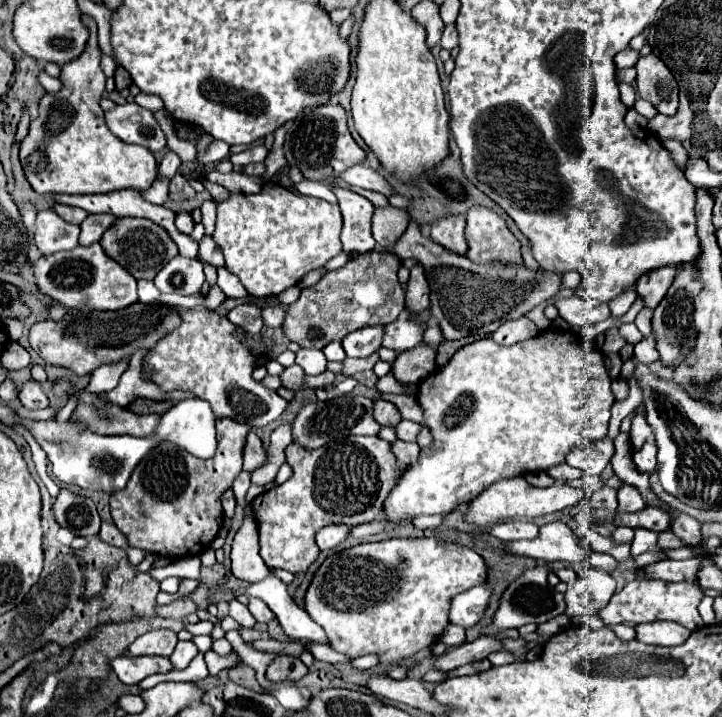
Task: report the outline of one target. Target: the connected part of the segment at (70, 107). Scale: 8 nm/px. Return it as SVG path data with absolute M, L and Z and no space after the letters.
M84 15L90 29L86 53L70 65L62 65L64 89L46 93L40 101L40 115L30 123L30 131L20 145L24 173L38 193L110 193L120 189L146 191L158 177L158 165L150 149L120 141L106 129L100 99L106 75L100 69L102 51L98 47L98 27L94 17Z

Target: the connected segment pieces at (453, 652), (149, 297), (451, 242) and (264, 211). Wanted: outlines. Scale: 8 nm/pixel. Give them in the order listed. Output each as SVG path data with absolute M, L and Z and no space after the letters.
M478 637L476 641L450 649L448 653L444 653L440 657L432 655L432 661L434 661L434 669L452 671L452 669L468 665L472 661L482 661L484 657L488 657L490 653L494 653L498 649L502 649L502 643L496 637Z
M138 281L138 295L142 303L152 303L160 297L160 291L152 281Z
M446 217L446 221L432 223L430 237L444 249L458 255L466 255L468 243L464 237L464 227L466 227L466 217Z
M264 183L260 193L256 195L230 195L226 201L218 203L216 229L212 233L212 239L224 253L226 269L242 281L248 295L272 297L292 285L298 285L298 281L308 271L320 269L328 259L336 257L342 251L340 229L342 229L342 215L338 205L318 197L292 193L282 185Z

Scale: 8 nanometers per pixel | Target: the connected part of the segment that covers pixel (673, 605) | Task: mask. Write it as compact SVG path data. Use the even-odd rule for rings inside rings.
M636 579L628 583L622 593L614 593L610 603L598 613L598 617L604 621L604 625L616 625L616 623L652 623L652 621L676 621L684 625L686 629L694 631L700 629L702 617L698 613L698 605L704 597L702 587L696 581L680 581L680 583L664 583L664 581L652 581L652 579Z

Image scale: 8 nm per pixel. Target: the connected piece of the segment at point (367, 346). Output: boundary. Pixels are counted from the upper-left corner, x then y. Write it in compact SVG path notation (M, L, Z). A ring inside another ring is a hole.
M364 327L356 333L348 333L342 339L342 347L348 357L368 357L382 343L382 327Z

